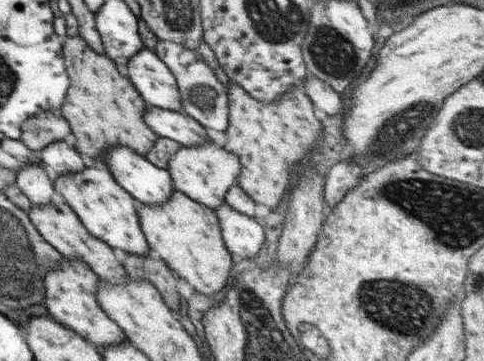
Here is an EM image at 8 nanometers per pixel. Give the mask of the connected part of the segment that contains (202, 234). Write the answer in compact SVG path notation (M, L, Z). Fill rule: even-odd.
M174 189L162 204L152 206L141 202L137 213L148 247L177 277L185 278L195 291L205 295L219 293L227 285L236 258L226 248L215 210Z

